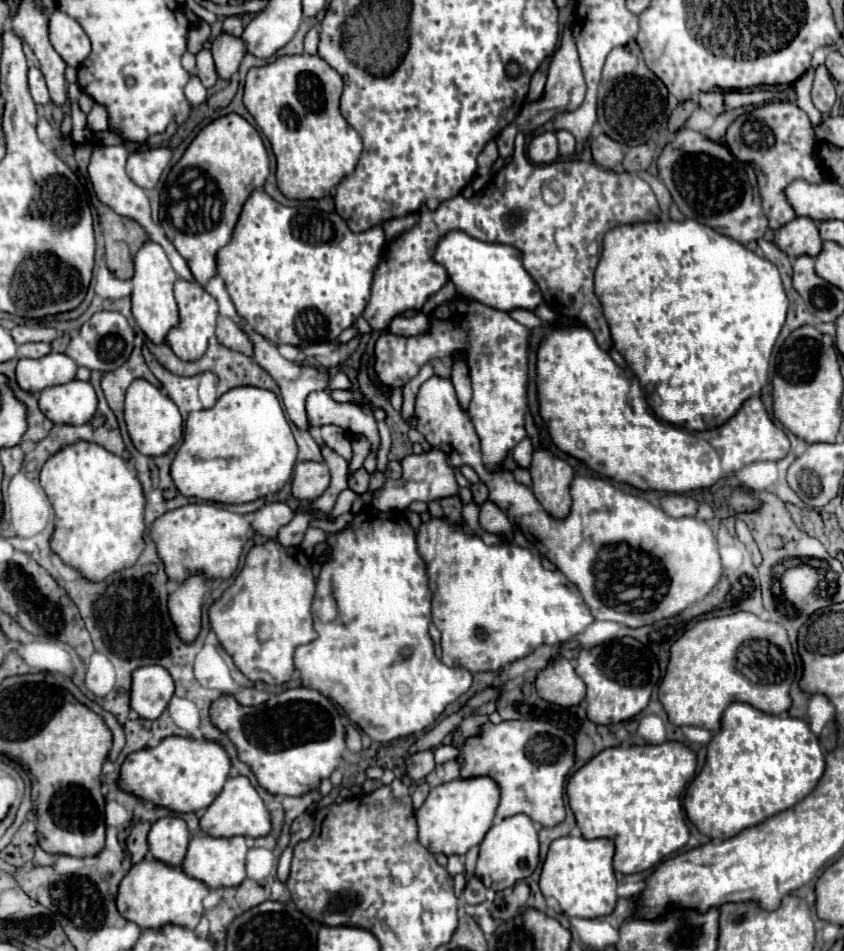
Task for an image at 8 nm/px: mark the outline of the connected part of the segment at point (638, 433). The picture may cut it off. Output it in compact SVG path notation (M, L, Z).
M558 325L556 329L548 331L546 339L538 347L536 387L540 415L546 421L548 431L552 433L554 445L560 451L576 457L578 461L584 461L592 471L600 473L602 477L628 483L644 491L686 493L692 489L710 487L722 475L754 461L784 459L790 449L786 433L774 425L758 397L750 397L742 405L742 409L722 427L702 433L666 425L666 421L652 423L652 419L644 419L644 409L648 409L648 403L642 397L642 389L636 377L620 369L609 353L598 347L592 331L582 325Z

